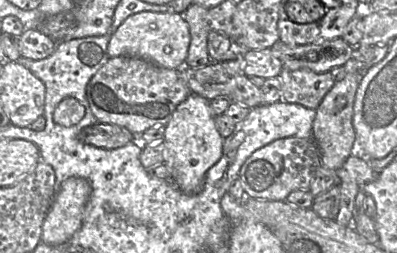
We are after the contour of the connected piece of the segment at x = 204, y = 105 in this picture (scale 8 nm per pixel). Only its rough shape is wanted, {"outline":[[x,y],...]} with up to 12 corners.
{"outline":[[191,93],[165,126],[164,163],[185,194],[222,156],[209,100]]}

